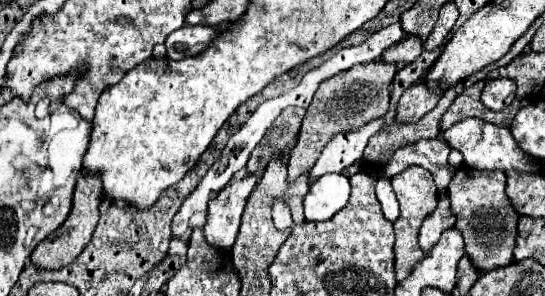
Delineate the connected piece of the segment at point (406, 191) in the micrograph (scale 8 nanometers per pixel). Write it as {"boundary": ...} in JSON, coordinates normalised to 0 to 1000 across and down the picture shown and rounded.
{"boundary":[[[772,561],[743,568],[732,595],[717,601],[717,628],[736,689],[736,730],[725,750],[725,838],[721,838],[725,845],[725,926],[728,926],[728,946],[743,946],[754,926],[754,905],[780,865],[776,845],[769,838],[765,797],[769,797],[769,770],[776,743],[802,703],[802,628],[794,615],[791,581]]]}

